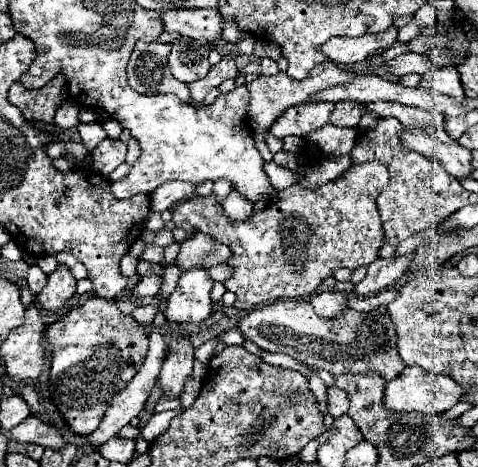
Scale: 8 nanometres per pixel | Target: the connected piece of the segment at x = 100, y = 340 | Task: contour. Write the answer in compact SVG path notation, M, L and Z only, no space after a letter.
M129 292L121 302L105 302L105 298L93 296L83 306L73 308L63 320L47 326L45 338L51 352L49 392L57 412L73 432L91 434L97 430L113 394L137 374L145 360L149 338L143 324L131 316L139 306L137 300Z

